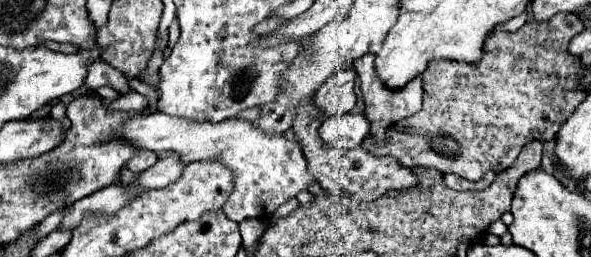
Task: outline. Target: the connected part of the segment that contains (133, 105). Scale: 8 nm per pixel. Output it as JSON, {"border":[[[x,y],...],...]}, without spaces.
{"border":[[[129,93],[129,95],[121,95],[117,101],[113,101],[113,105],[103,105],[107,111],[141,111],[143,107],[147,107],[147,99],[141,93]]]}

